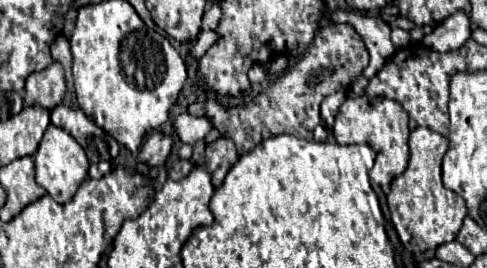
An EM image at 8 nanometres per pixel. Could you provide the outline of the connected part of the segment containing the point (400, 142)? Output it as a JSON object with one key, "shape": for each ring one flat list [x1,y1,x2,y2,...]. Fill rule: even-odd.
{"shape":[[347,97,345,103,339,107,339,113,335,117,333,133,339,145,365,144,371,145,373,151,377,153,375,165,369,171,369,179,387,193,391,181,401,175,407,167,409,161,409,127,407,127,407,111,391,99,381,99,381,97]]}

